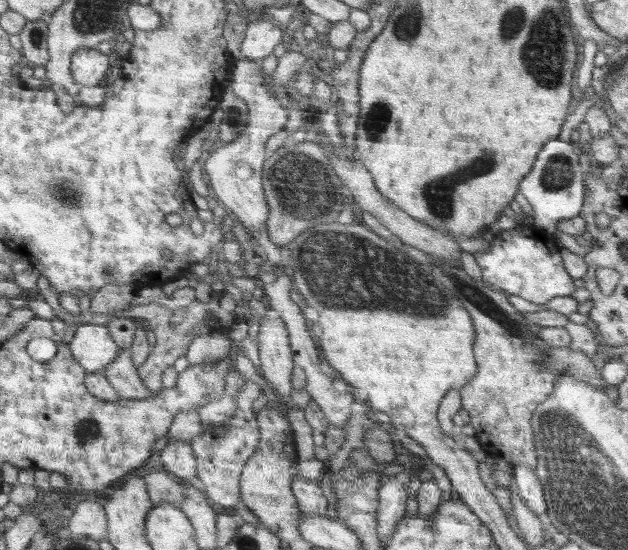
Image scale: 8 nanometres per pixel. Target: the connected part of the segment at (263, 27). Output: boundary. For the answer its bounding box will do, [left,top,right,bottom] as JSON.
[239,19,284,62]

